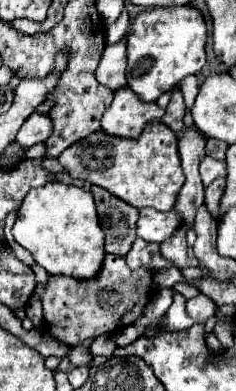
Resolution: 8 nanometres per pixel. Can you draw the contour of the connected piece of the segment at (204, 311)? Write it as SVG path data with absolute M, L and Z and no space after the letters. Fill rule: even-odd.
M198 295L198 297L194 297L194 299L188 299L188 305L186 305L186 311L188 311L188 315L192 317L192 319L196 319L196 321L206 321L208 317L212 317L214 313L216 313L216 303L210 299L210 297L206 297L206 295Z

